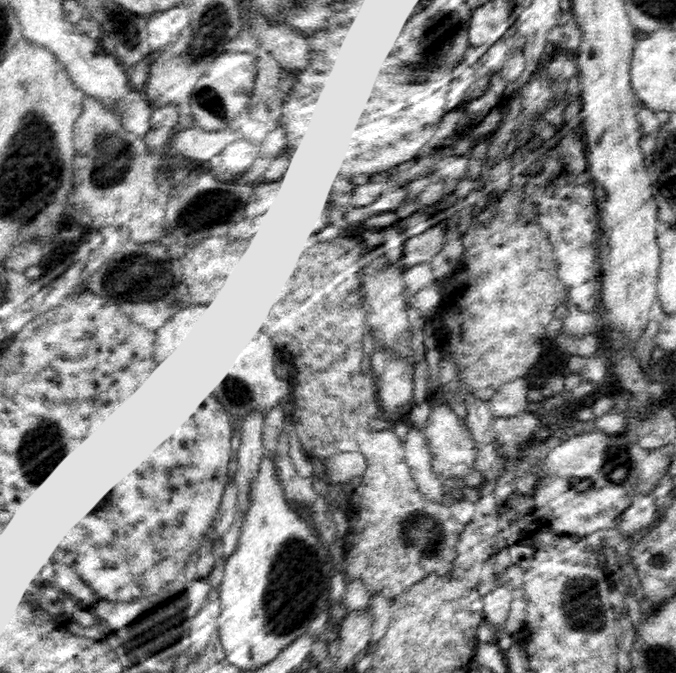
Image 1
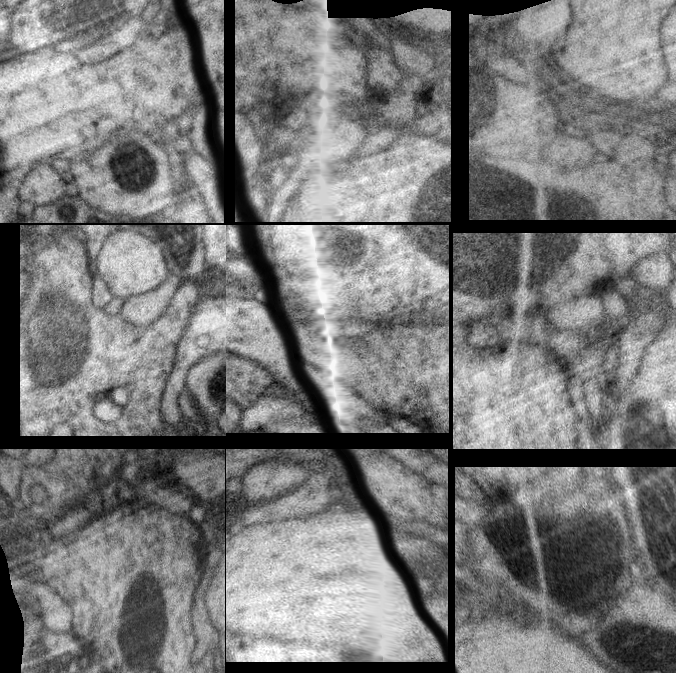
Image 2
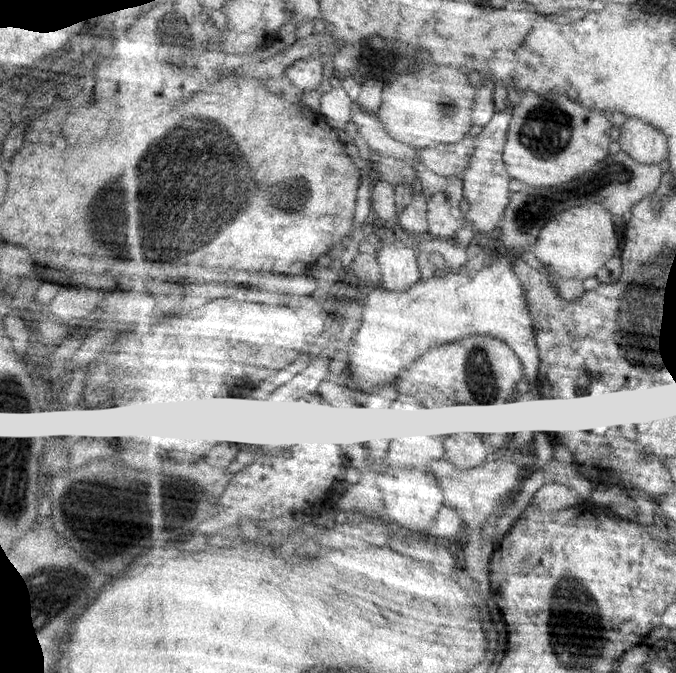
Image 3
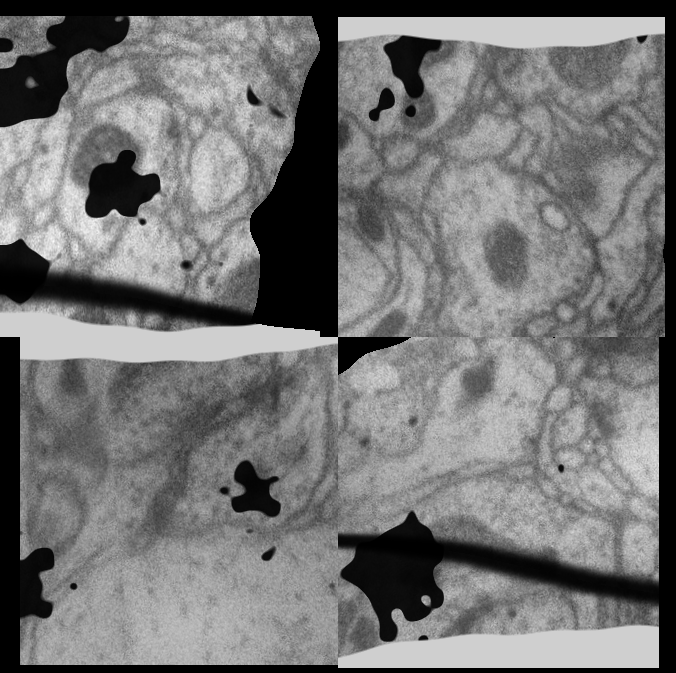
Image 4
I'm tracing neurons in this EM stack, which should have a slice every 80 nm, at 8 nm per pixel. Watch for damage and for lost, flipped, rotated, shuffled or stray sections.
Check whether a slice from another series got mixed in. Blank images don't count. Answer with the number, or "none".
1

